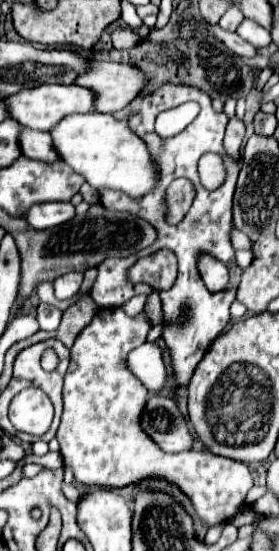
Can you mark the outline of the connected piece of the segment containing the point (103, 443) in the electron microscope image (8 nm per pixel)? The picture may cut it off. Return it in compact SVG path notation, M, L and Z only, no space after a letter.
M104 307L96 311L92 321L76 337L70 349L72 351L70 367L68 367L64 389L62 389L64 413L62 413L62 421L56 433L64 467L70 467L74 473L74 479L82 485L126 487L126 485L140 483L144 479L166 481L170 485L176 485L192 501L196 517L206 527L228 523L240 511L254 507L254 503L246 503L246 495L254 487L254 477L252 477L250 467L242 461L220 457L210 451L186 451L178 455L168 455L158 445L154 445L154 441L142 429L142 413L148 401L148 391L138 381L138 377L134 377L134 373L130 373L130 369L126 367L128 365L126 357L132 349L146 343L150 329L152 329L152 323L144 313L130 317L124 313L122 307Z

